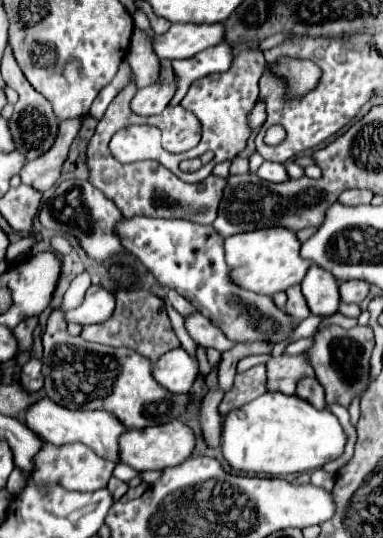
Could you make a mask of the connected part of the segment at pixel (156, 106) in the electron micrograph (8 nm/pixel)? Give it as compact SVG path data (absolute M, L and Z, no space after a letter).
M161 62L163 82L153 84L149 88L139 90L131 100L131 110L141 116L161 114L165 106L171 102L175 94L175 82L173 82L173 70L169 70L169 62Z

